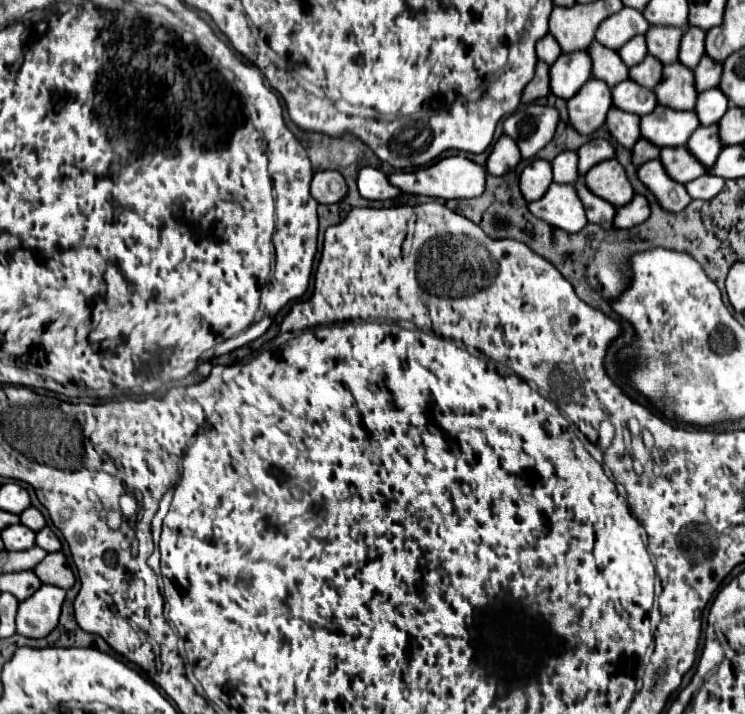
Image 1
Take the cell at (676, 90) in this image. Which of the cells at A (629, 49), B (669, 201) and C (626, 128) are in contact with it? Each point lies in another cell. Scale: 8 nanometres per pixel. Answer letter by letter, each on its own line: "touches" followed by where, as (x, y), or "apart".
A: apart
B: apart
C: apart

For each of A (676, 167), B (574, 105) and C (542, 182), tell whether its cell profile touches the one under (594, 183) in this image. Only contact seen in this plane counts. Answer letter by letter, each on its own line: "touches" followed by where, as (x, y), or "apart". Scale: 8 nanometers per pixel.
A: apart
B: apart
C: apart

